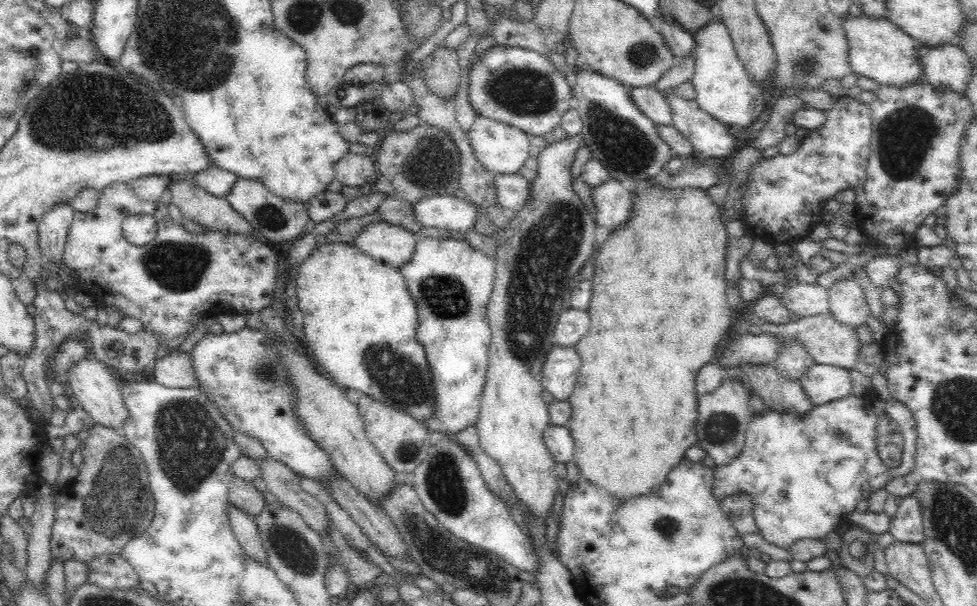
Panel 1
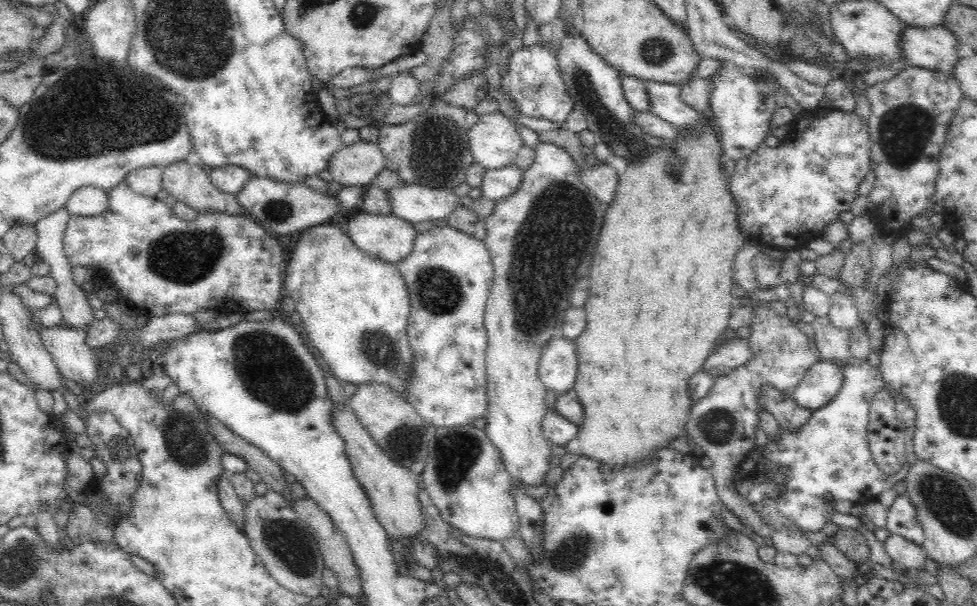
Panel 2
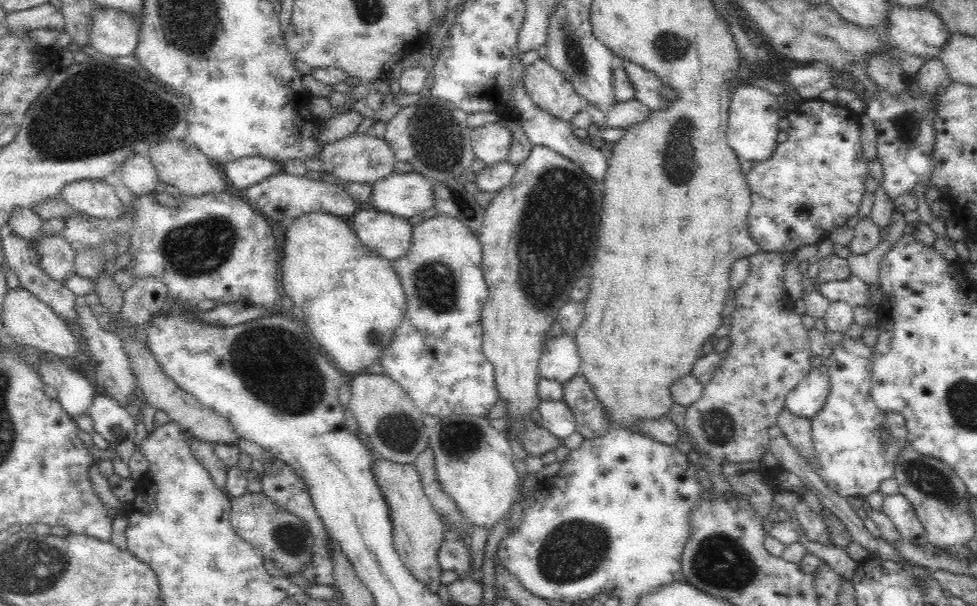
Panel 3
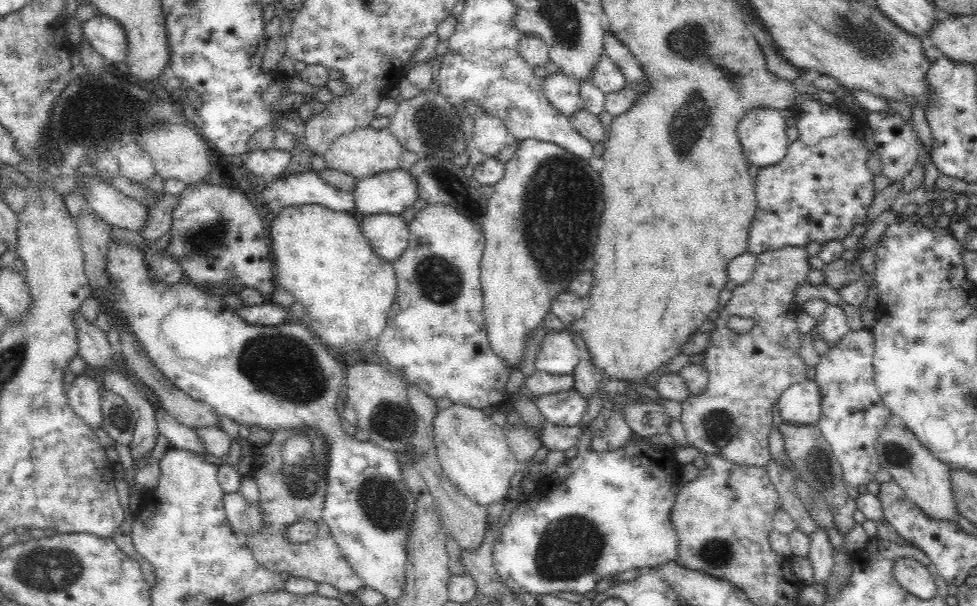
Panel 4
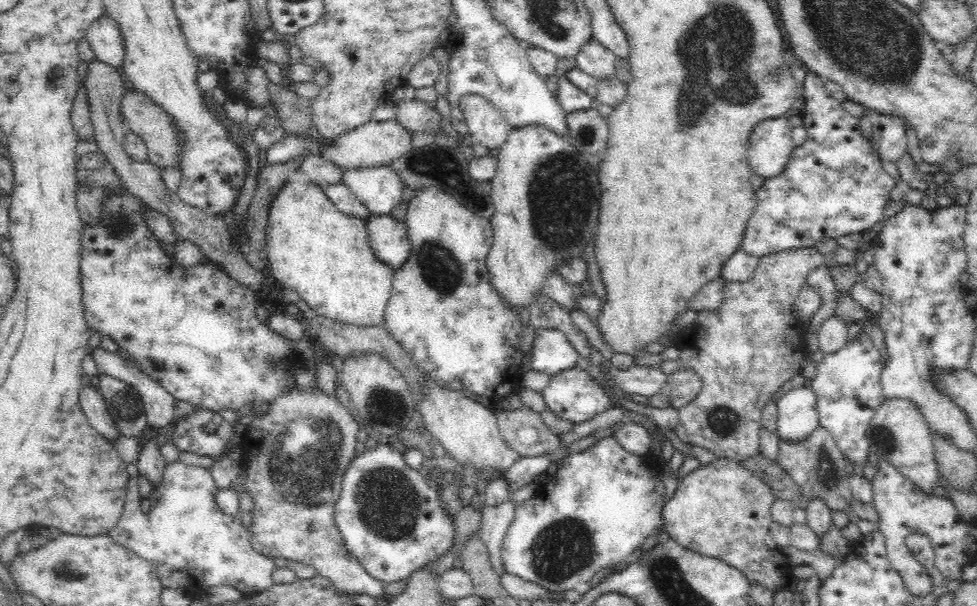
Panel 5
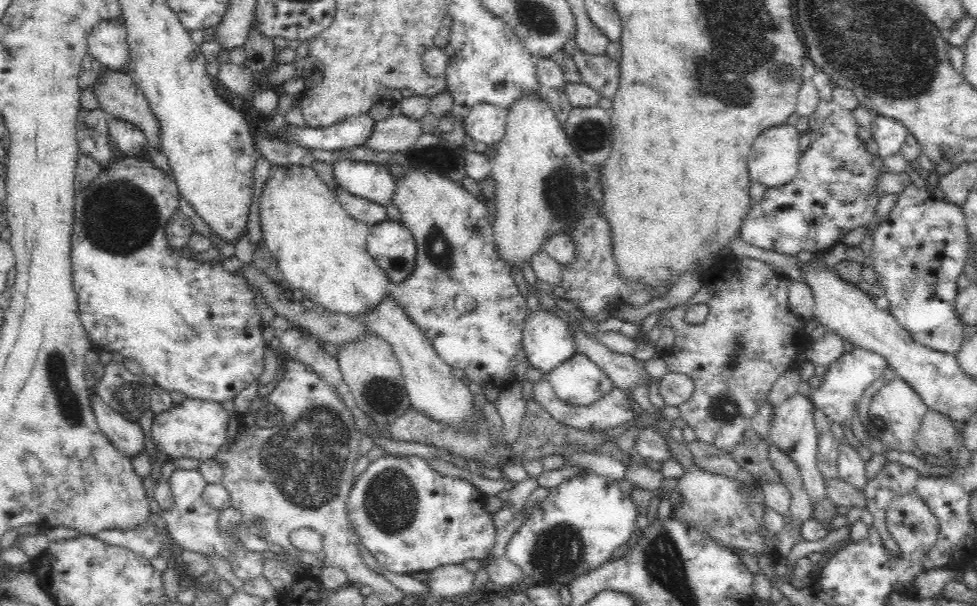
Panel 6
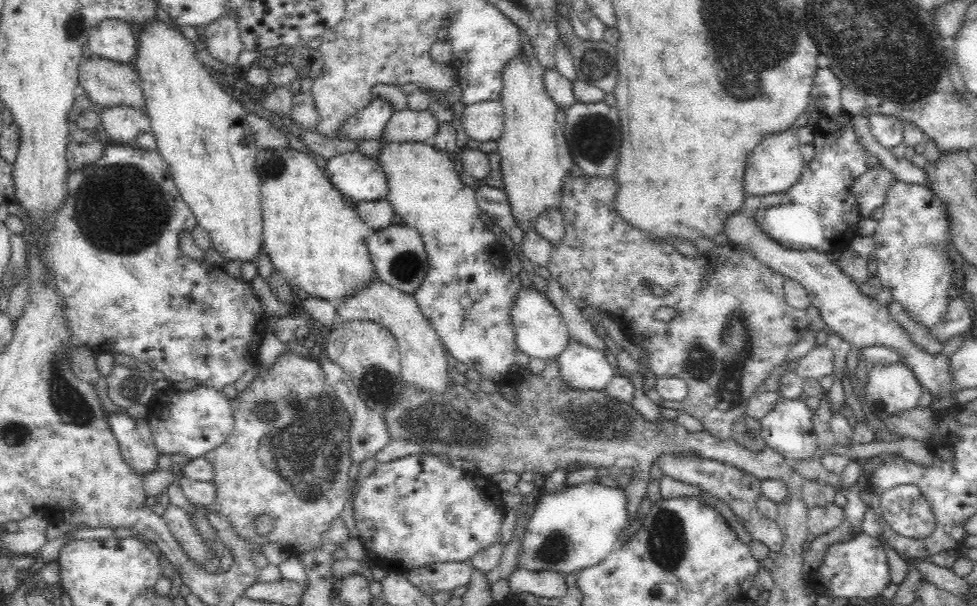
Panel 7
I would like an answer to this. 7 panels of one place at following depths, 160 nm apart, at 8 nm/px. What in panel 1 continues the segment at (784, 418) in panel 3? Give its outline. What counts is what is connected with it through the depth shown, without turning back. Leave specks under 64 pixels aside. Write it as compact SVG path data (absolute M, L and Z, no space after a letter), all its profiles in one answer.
M771 363L740 364L738 367L752 392L760 396L772 410L804 414L815 405L807 397L799 380L782 376Z

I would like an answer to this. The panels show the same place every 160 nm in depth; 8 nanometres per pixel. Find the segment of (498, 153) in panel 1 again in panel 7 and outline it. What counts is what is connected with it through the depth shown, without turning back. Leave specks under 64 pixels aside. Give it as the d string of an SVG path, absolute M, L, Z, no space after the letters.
M500 100L478 101L468 105L460 119L469 138L479 143L498 140L505 128L504 110Z

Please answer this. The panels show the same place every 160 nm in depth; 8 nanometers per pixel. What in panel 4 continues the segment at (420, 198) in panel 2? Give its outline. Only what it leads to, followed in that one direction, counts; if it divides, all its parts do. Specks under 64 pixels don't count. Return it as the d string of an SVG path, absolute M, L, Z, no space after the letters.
M400 168L357 179L352 193L358 216L400 215L404 210L414 208L413 204L419 198L416 180Z

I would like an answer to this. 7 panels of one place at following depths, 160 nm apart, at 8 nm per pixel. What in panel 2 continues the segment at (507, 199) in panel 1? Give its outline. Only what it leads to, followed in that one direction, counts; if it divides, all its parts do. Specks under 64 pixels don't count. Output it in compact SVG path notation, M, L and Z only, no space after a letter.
M516 165L499 169L485 170L482 181L483 196L500 202L514 194L523 179L522 169Z

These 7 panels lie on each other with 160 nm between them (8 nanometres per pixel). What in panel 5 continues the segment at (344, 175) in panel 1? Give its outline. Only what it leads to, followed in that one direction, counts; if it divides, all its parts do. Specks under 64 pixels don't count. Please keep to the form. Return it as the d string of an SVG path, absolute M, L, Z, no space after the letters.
M395 120L370 121L341 134L327 145L323 157L343 170L386 166L398 160L411 147L412 135Z

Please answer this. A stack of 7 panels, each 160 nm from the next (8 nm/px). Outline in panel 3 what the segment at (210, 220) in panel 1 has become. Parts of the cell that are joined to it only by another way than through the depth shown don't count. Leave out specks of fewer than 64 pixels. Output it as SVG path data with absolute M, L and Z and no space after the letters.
M168 141L157 144L148 152L148 157L156 167L159 180L180 191L180 196L202 196L212 193L227 193L228 184L222 179L216 164L206 158L200 149L187 145L184 141Z

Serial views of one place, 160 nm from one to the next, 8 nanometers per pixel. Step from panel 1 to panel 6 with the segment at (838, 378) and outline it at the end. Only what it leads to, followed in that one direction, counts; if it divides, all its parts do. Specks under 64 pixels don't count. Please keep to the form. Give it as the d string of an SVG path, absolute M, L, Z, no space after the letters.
M797 392L776 405L773 408L770 430L771 444L783 450L798 465L811 503L820 504L820 502L824 502L828 498L828 491L826 491L826 482L816 467L818 431L815 425L814 406L810 398Z

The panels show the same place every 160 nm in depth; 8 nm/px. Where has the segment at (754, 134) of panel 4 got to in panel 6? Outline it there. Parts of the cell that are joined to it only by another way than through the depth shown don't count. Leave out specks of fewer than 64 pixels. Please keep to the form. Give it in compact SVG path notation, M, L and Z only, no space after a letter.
M794 123L766 128L756 136L747 158L749 178L752 182L760 182L767 188L788 184L788 180L792 180L792 177L796 176L796 172L798 172L798 160L800 158L798 139L799 131L795 128Z

